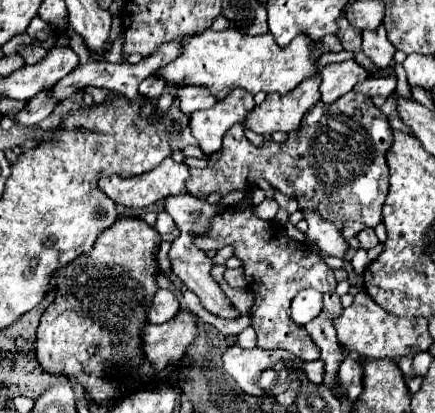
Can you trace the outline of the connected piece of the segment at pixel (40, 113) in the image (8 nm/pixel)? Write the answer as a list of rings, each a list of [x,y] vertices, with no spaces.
[[[42,91],[24,105],[24,109],[16,115],[16,121],[20,125],[38,125],[54,111],[54,107],[56,107],[56,99],[52,99],[48,93]]]

